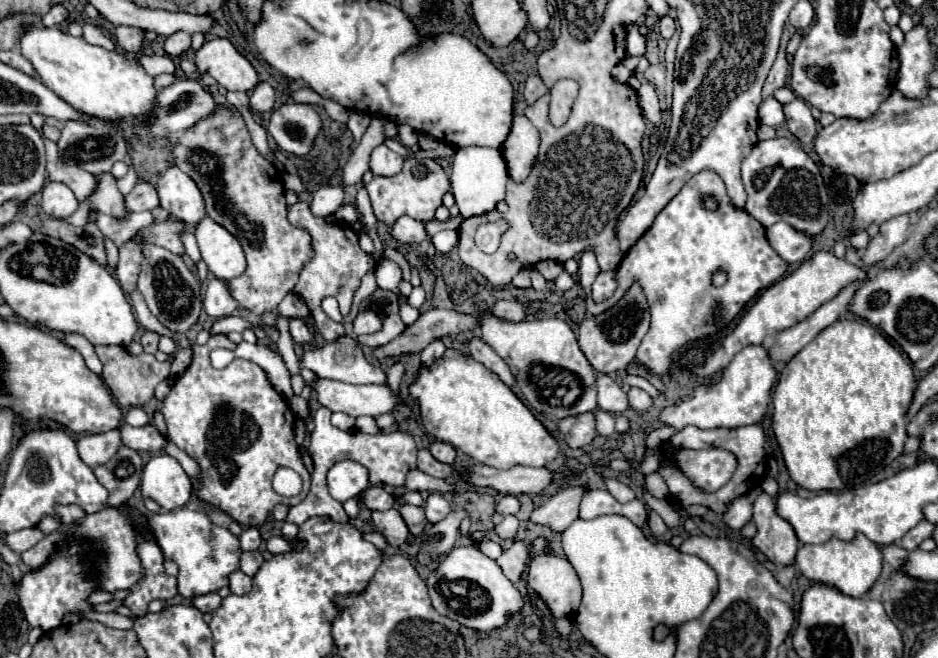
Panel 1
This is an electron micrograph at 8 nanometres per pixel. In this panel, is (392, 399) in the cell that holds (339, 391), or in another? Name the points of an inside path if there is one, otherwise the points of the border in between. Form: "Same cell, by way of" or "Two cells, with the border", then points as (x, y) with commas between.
Same cell, by way of (349, 399)

